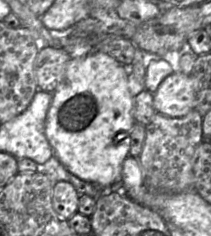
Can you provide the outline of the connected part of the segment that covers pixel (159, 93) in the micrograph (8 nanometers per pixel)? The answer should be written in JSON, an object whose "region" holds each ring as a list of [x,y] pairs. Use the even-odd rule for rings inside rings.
{"region":[[[177,71],[167,76],[153,94],[156,113],[170,118],[181,118],[195,110],[195,78]]]}

